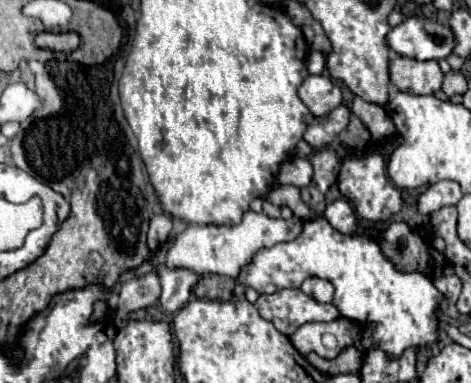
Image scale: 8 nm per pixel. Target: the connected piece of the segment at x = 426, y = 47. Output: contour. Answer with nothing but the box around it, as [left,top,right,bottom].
[387,16,455,60]

